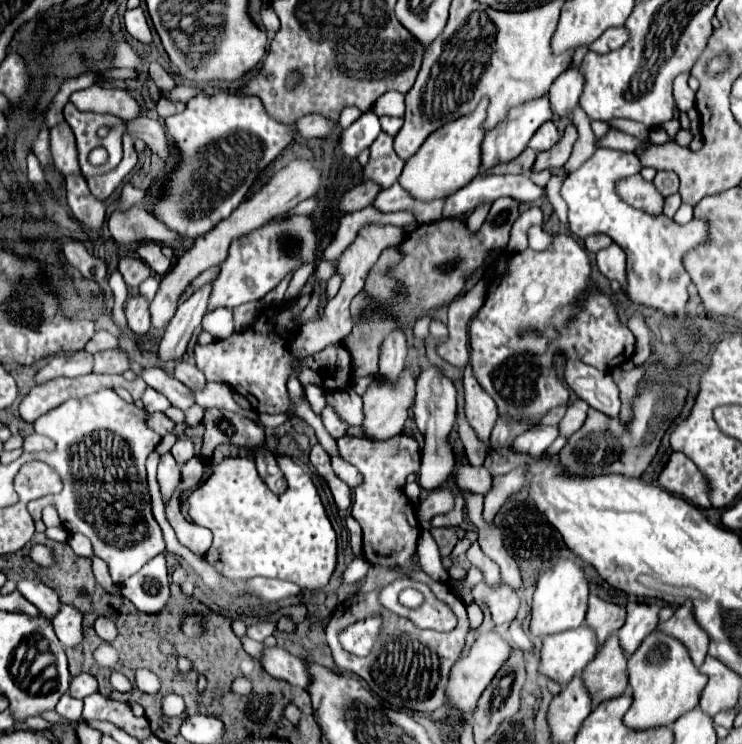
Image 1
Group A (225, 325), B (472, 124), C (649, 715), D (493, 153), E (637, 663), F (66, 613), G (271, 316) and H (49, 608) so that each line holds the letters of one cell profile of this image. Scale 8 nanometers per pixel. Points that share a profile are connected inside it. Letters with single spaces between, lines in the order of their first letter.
A
B
C E
D
F
G
H

